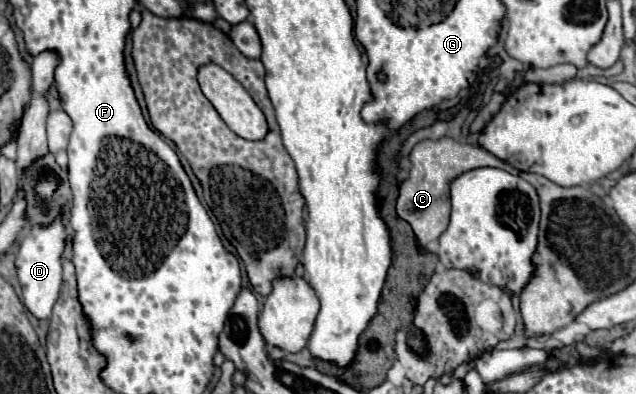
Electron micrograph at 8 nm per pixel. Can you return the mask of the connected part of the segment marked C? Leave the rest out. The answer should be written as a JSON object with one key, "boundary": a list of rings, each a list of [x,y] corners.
{"boundary":[[[443,137],[443,139],[425,139],[419,141],[413,151],[409,153],[409,161],[411,161],[411,169],[409,169],[409,177],[405,181],[401,181],[399,185],[399,197],[395,203],[395,211],[397,217],[407,221],[413,227],[413,233],[417,237],[417,243],[421,247],[425,247],[431,241],[437,241],[441,237],[441,233],[447,229],[449,225],[449,211],[451,211],[451,203],[449,203],[449,183],[471,169],[477,167],[497,167],[497,169],[505,169],[509,173],[519,173],[517,169],[509,167],[509,163],[497,159],[495,155],[491,155],[489,151],[485,151],[479,145],[469,145],[469,143],[459,143],[455,139]]]}

